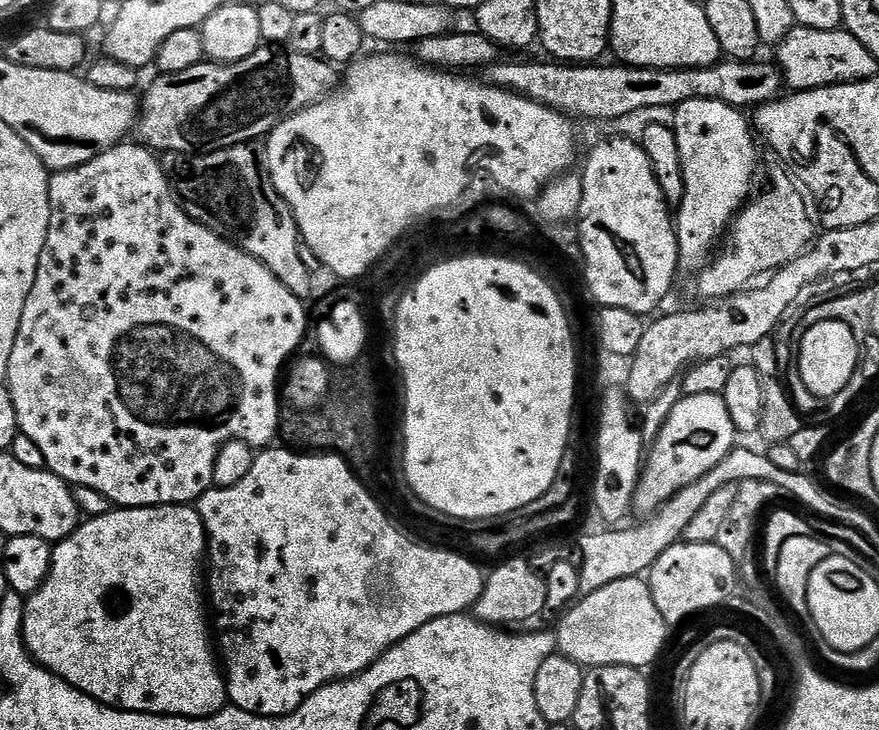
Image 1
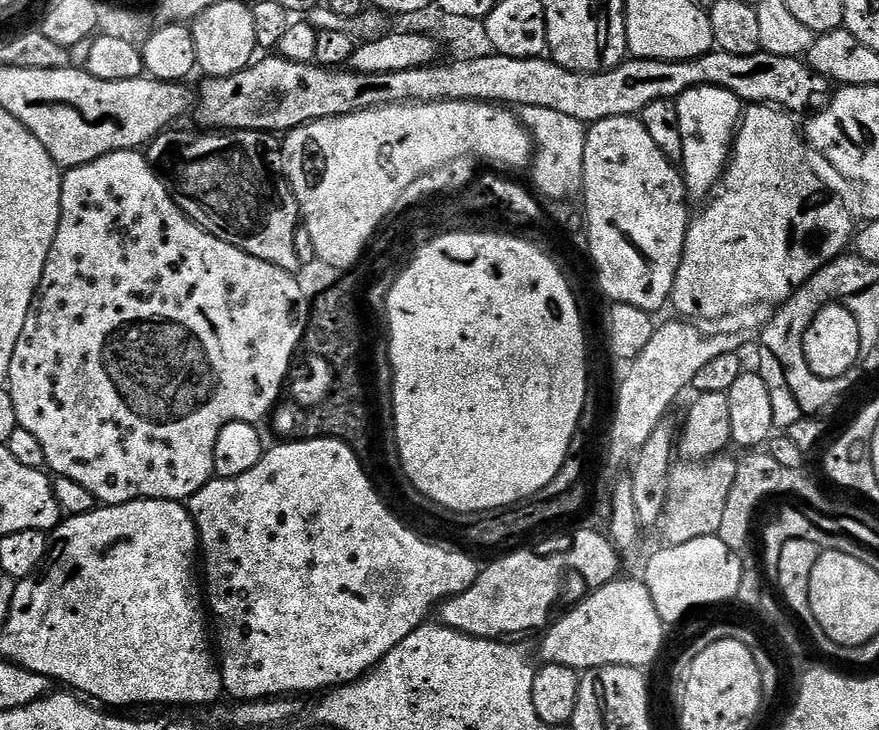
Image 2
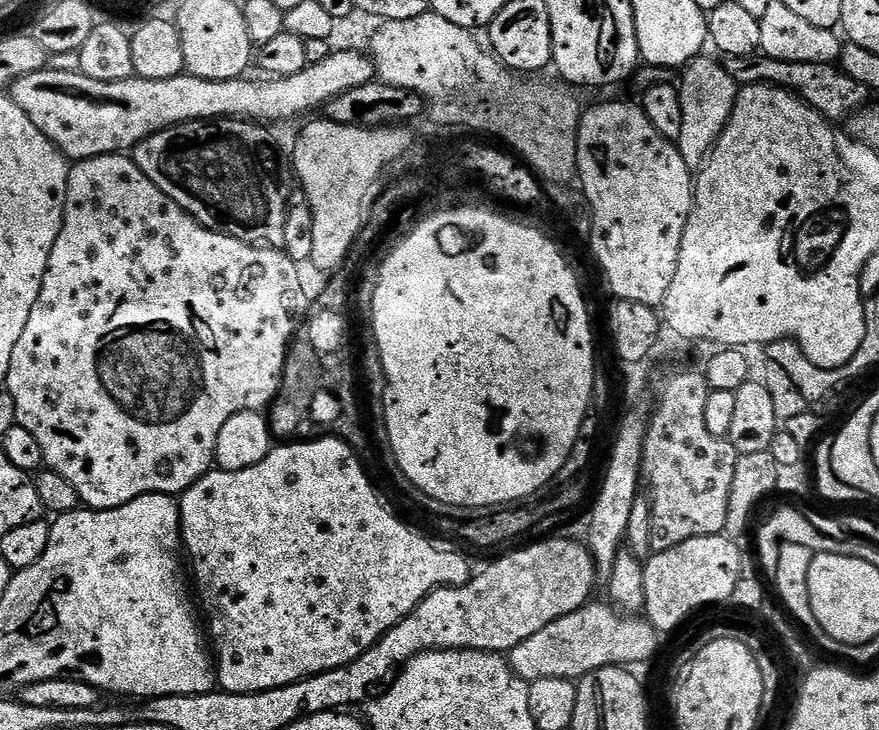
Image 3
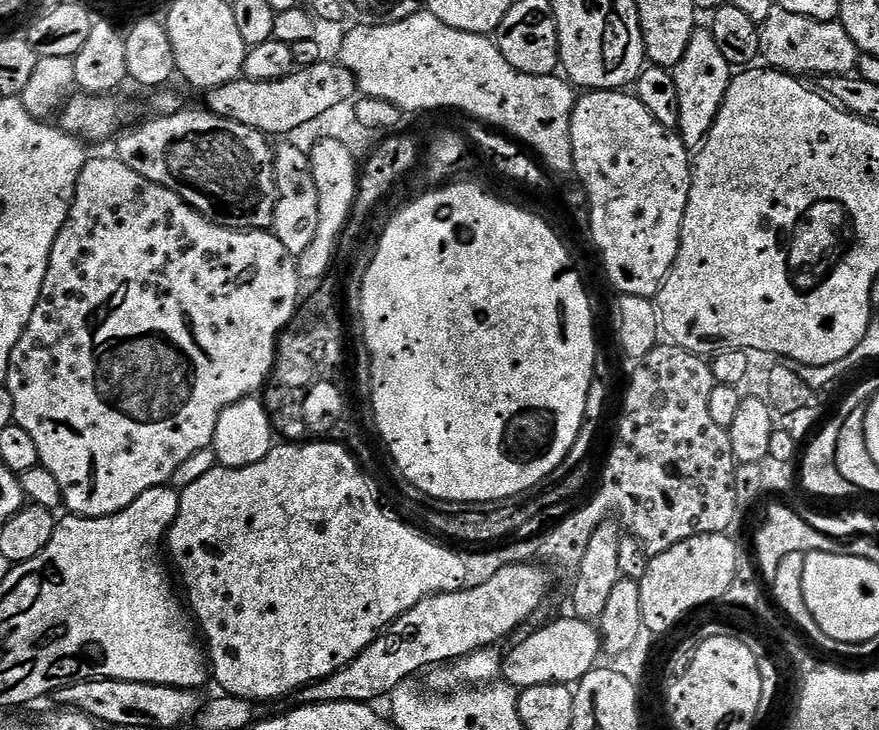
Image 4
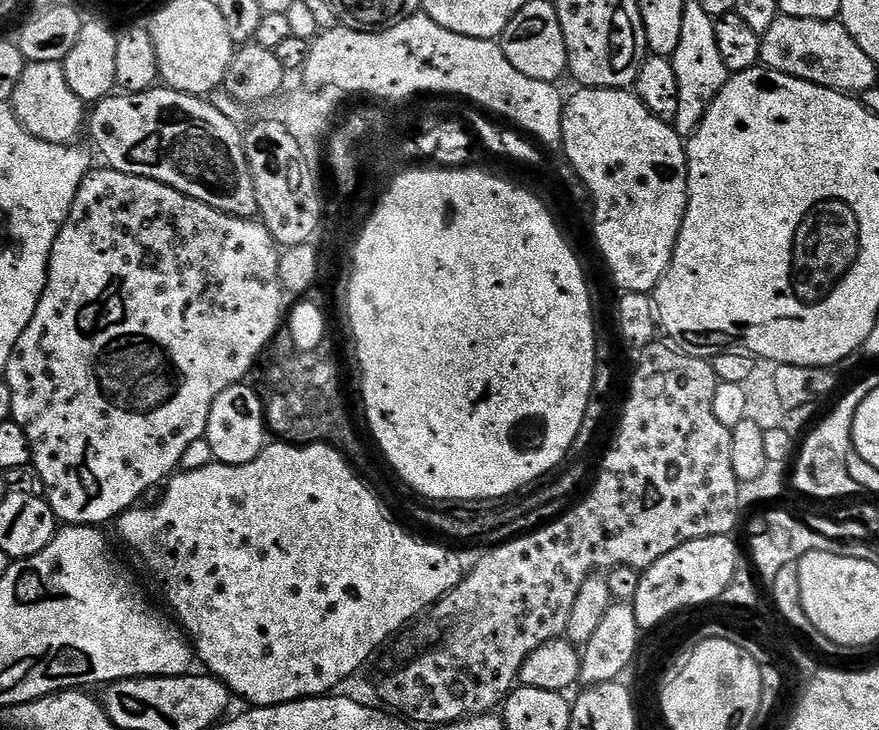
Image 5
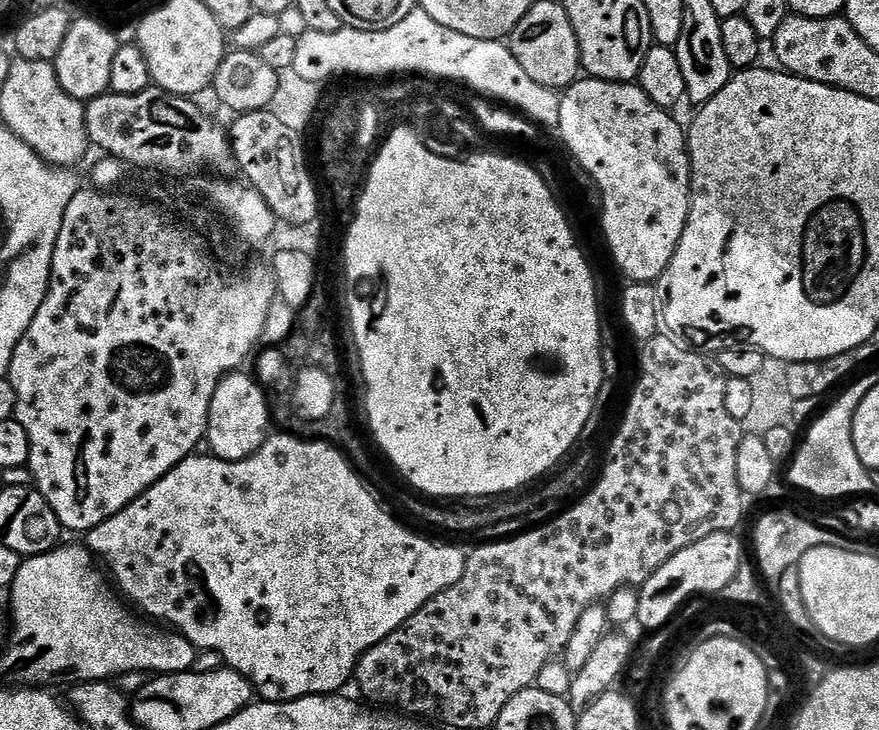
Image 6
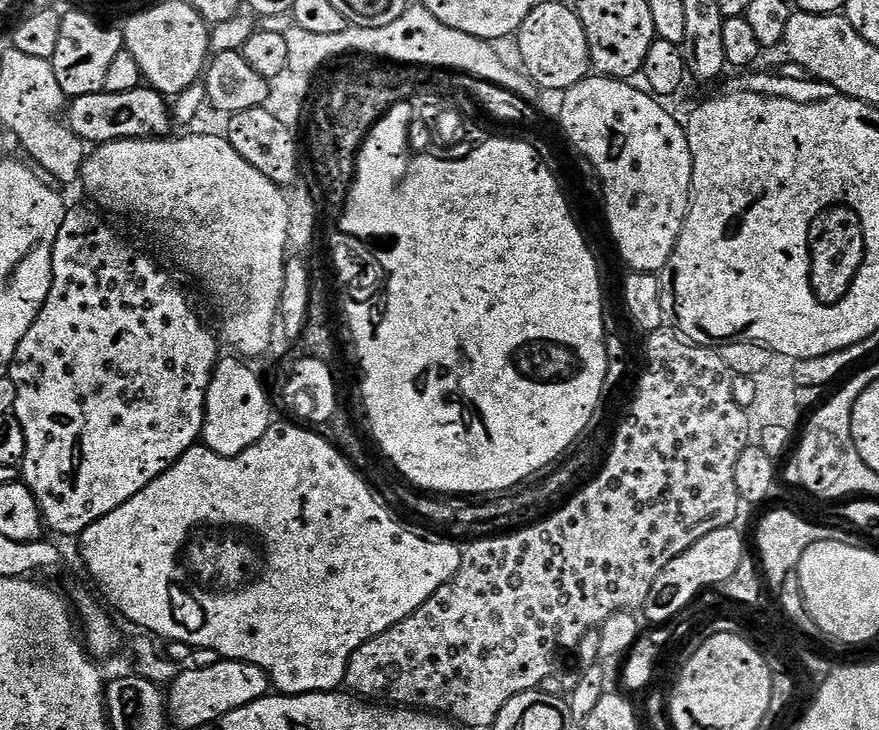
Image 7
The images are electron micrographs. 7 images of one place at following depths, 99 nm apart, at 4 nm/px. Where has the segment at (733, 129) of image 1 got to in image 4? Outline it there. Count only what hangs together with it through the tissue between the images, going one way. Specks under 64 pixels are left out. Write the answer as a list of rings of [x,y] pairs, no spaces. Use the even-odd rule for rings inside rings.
[[[711,31],[693,32],[686,54],[670,72],[671,80],[680,88],[682,114],[678,135],[685,144],[700,146],[707,140],[712,123],[715,122],[716,115],[720,112],[724,95],[727,94],[728,87],[732,85],[733,75],[733,65],[729,64],[722,50],[718,50],[718,42],[714,42]]]

